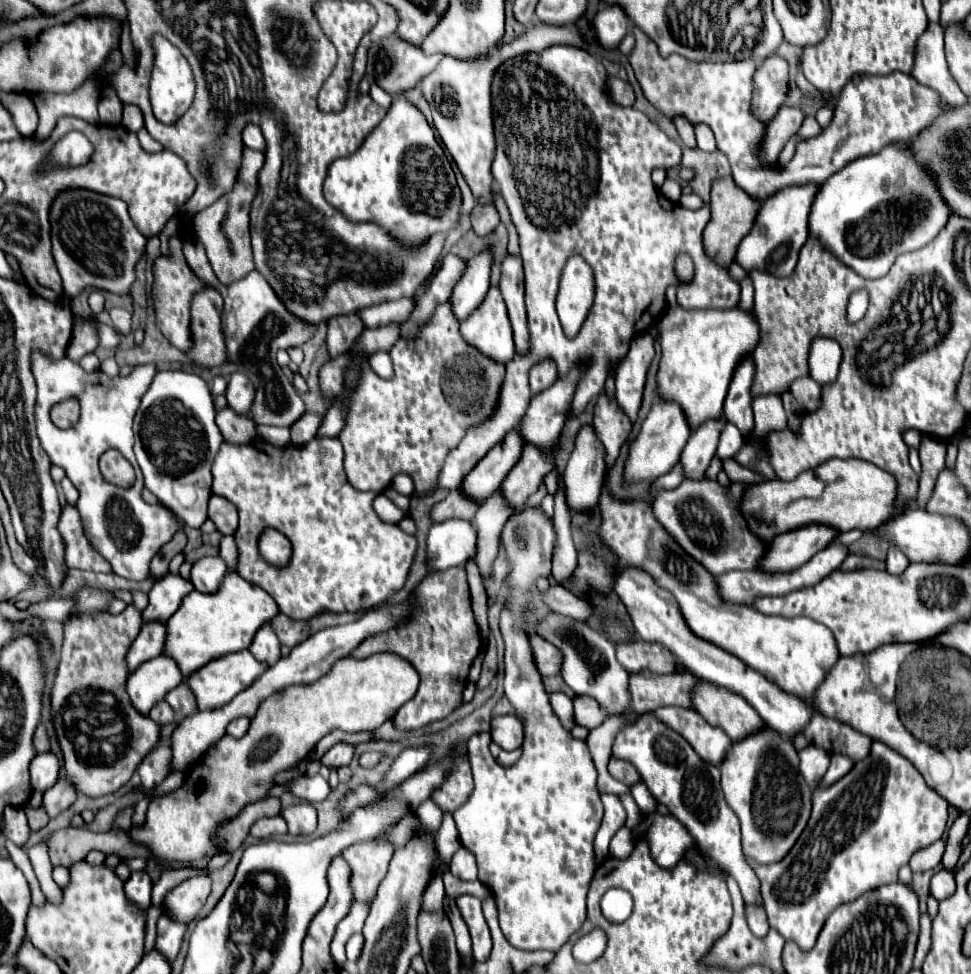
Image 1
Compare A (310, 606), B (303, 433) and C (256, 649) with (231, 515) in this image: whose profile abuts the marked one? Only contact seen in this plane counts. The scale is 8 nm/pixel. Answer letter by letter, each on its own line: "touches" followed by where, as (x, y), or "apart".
A: touches (234, 505)
B: apart
C: apart

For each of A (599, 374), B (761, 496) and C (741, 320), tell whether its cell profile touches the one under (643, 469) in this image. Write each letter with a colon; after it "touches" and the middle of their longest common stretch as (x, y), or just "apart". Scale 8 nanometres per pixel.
A: apart
B: apart
C: touches (681, 408)

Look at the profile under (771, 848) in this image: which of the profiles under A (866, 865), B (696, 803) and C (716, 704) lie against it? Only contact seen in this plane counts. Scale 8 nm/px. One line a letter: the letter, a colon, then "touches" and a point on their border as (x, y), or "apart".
A: touches (793, 845)
B: touches (731, 810)
C: touches (748, 733)

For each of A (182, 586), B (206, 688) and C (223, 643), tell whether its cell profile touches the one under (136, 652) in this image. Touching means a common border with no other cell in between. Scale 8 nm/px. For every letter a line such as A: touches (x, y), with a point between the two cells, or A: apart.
A: touches (155, 620)
B: apart
C: touches (165, 637)

